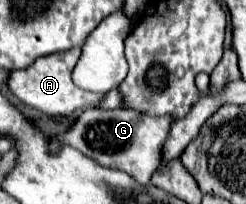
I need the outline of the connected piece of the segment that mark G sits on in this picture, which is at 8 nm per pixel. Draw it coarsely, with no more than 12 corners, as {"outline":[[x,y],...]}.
{"outline":[[88,108],[52,140],[150,184],[172,116]]}

